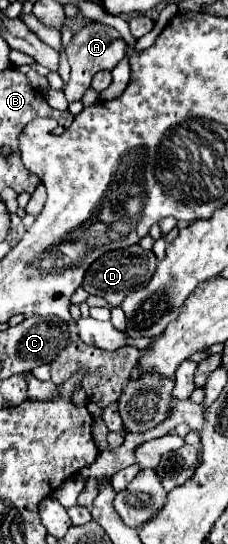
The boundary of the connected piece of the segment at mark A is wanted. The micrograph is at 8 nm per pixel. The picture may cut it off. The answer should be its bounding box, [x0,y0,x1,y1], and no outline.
[63,23,127,101]

